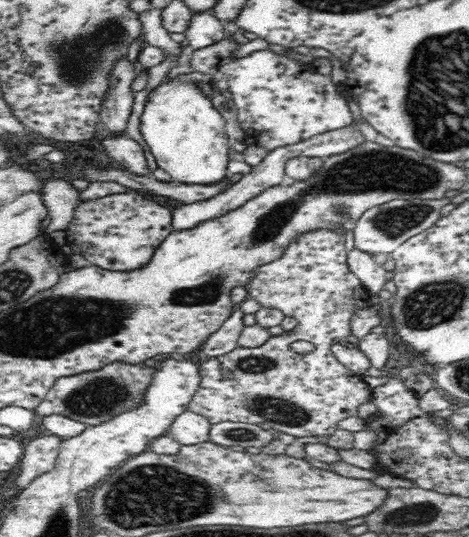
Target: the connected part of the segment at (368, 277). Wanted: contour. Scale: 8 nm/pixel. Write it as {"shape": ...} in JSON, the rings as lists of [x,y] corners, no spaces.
{"shape":[[[355,247],[349,250],[347,263],[351,272],[358,277],[363,289],[368,291],[373,299],[376,298],[378,293],[384,289],[387,271],[372,259],[372,254],[362,252]]]}

